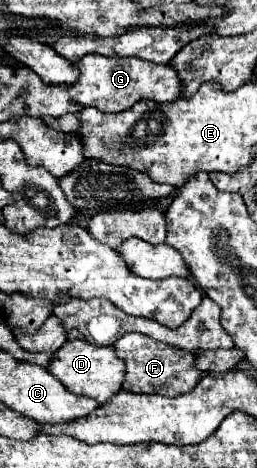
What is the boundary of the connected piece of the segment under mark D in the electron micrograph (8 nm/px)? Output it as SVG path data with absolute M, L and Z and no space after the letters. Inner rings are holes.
M73 340L65 342L49 362L47 370L61 380L63 386L67 386L73 394L89 396L99 400L99 404L105 404L111 396L115 396L121 390L123 376L125 376L125 364L115 356L113 346L95 346L87 340Z

